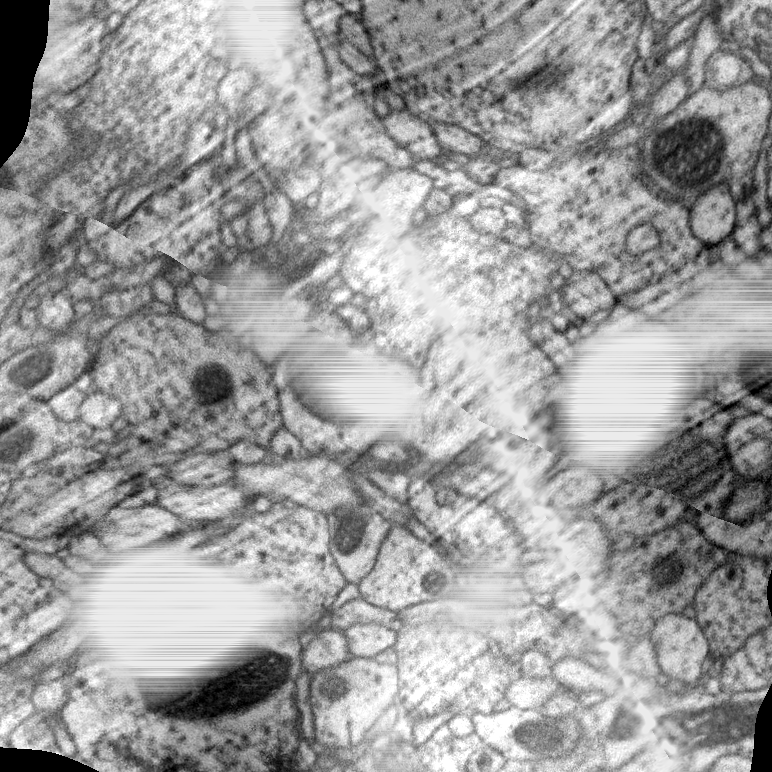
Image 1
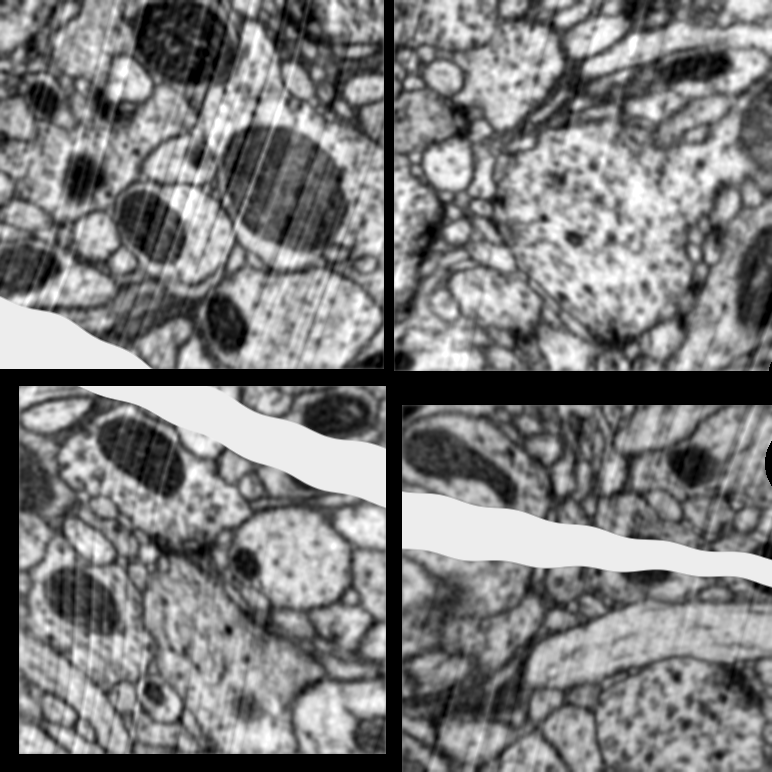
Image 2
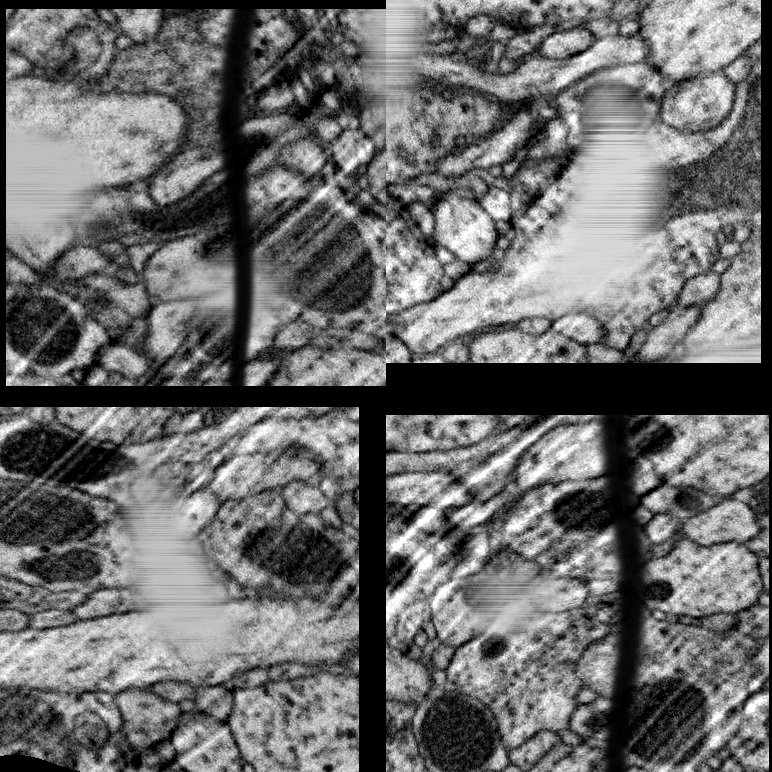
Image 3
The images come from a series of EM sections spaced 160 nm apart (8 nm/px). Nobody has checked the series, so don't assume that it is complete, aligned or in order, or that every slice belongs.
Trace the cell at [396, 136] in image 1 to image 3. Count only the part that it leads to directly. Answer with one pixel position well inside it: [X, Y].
[350, 148]

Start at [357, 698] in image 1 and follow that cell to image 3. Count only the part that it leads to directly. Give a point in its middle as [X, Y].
[77, 737]

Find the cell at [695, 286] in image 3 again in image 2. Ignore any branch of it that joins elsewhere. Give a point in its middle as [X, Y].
[658, 343]

